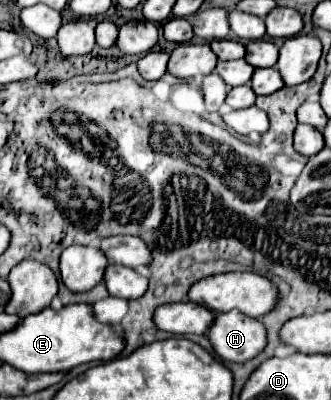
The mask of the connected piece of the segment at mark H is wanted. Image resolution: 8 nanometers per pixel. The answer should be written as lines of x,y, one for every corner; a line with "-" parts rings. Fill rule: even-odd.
239,311
219,313
207,329
207,337
211,341
213,351
223,361
249,361
259,351
263,351
265,327
259,319
251,319

